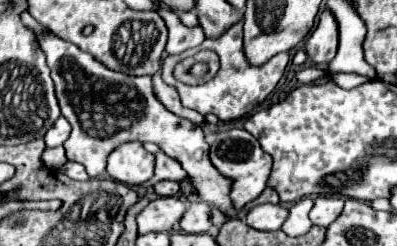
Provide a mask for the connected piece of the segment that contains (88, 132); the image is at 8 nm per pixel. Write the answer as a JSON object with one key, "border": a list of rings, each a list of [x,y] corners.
{"border":[[[47,32],[37,36],[37,44],[47,58],[47,66],[51,68],[51,78],[55,82],[57,100],[61,106],[61,116],[67,118],[71,124],[71,136],[65,140],[67,158],[85,166],[91,178],[97,178],[105,170],[105,160],[109,152],[125,142],[153,142],[157,144],[167,156],[179,160],[183,170],[189,174],[193,188],[197,188],[199,198],[215,208],[223,210],[229,216],[245,218],[247,210],[255,204],[263,202],[279,202],[275,188],[267,188],[257,200],[245,206],[243,212],[235,212],[229,200],[231,182],[223,178],[209,160],[209,144],[203,138],[201,126],[175,116],[173,112],[165,110],[163,104],[153,96],[151,76],[129,76],[123,72],[109,70],[101,66],[91,54],[79,50],[75,44],[57,38],[55,34]]]}

